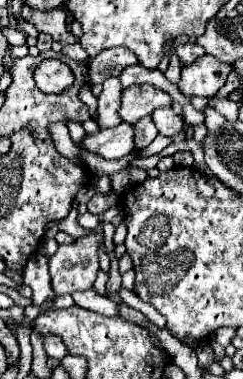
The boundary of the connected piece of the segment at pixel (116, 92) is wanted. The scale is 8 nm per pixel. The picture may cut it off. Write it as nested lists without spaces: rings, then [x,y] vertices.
[[[110,77],[104,81],[104,91],[98,97],[98,125],[102,129],[118,125],[122,119],[118,117],[118,105],[122,99],[122,87],[116,77]]]

